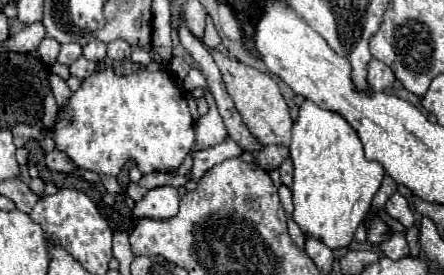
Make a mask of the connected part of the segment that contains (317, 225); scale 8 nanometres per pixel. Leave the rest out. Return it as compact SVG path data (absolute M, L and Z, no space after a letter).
M305 100L299 106L297 120L293 122L293 142L289 146L291 160L295 166L295 182L291 186L293 192L293 220L301 226L305 236L319 236L329 248L349 246L353 240L353 234L361 220L367 216L371 208L371 200L377 194L381 180L385 176L385 168L379 162L369 162L363 154L363 144L357 136L357 132L351 128L351 124L337 112L323 110L311 100Z

